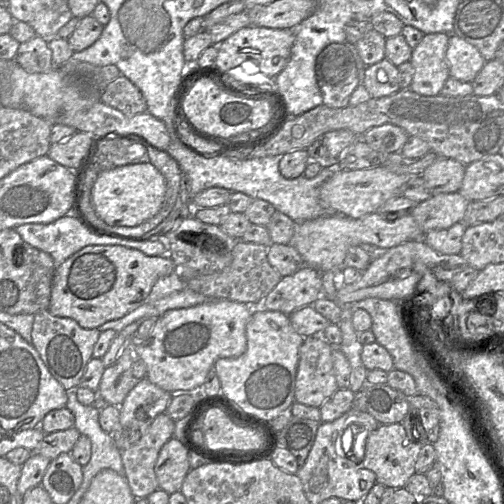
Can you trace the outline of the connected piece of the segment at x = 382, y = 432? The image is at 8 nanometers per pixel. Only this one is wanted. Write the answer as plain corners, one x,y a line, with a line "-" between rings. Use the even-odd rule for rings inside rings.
402,423
380,424
368,435
363,466
376,474
377,483
387,488
404,488
413,476
415,464
423,445
410,441

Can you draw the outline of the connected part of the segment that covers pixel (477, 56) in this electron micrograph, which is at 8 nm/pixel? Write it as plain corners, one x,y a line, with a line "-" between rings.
450,34
446,60
450,77
472,83
486,63
479,50
464,39

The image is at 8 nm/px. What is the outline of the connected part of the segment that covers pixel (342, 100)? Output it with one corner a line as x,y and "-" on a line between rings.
341,43
326,46
317,56
315,74
323,104
331,108
349,106
352,92
362,82
362,65

